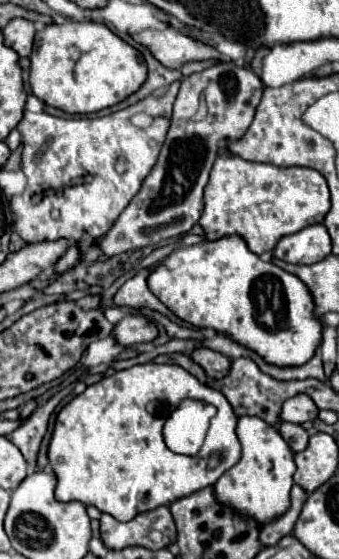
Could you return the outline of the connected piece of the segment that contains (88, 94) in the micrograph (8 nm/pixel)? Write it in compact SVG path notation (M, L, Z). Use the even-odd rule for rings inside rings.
M70 21L48 25L34 37L30 55L30 87L46 105L72 115L96 113L118 105L136 93L148 77L146 61L138 61L138 51L114 35L106 25L94 21Z

